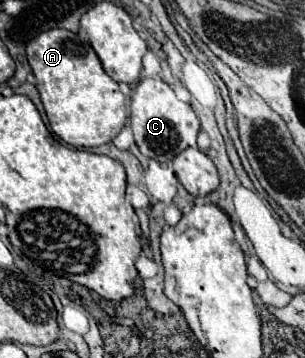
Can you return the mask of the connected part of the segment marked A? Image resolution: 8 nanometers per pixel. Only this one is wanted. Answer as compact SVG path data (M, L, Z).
M52 28L27 43L26 56L32 74L36 76L36 88L40 92L50 128L62 142L74 148L94 148L118 136L118 132L126 124L126 96L118 90L118 84L104 72L90 42L86 42L80 34L74 34L70 30Z

